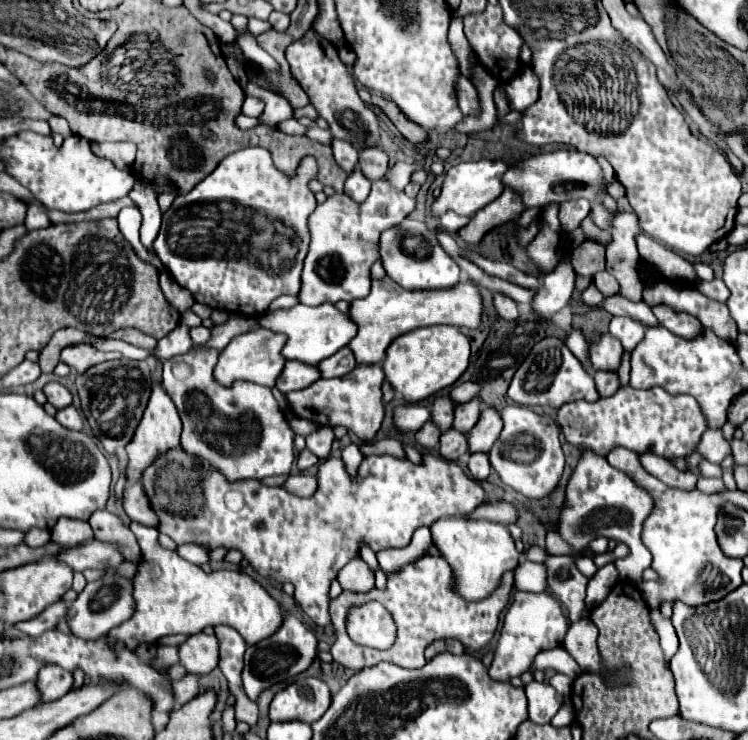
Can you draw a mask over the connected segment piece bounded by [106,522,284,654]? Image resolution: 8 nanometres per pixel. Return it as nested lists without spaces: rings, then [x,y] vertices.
[[[132,522],[130,530],[134,532],[140,548],[142,562],[138,564],[138,574],[134,582],[132,598],[136,602],[134,614],[128,622],[122,622],[112,632],[108,632],[108,644],[114,648],[122,642],[132,654],[144,644],[156,644],[162,636],[172,634],[196,634],[204,626],[226,624],[238,630],[248,646],[276,634],[284,622],[284,612],[280,604],[250,576],[234,570],[202,572],[196,564],[182,560],[176,552],[164,550],[156,538],[158,530]]]

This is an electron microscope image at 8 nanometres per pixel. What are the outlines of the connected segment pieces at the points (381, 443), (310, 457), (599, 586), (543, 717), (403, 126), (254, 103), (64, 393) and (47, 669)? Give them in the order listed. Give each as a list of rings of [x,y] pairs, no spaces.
[[[392,438],[362,444],[362,446],[360,446],[360,452],[362,452],[364,456],[370,456],[370,454],[388,454],[388,456],[394,456],[394,458],[400,458],[400,460],[406,458],[406,452],[404,452],[402,444],[400,444],[398,440],[392,440]]]
[[[302,450],[302,452],[298,454],[298,468],[300,468],[300,470],[312,468],[316,462],[318,462],[318,456],[312,454],[310,450]]]
[[[606,564],[598,568],[598,572],[590,578],[588,588],[586,588],[586,606],[590,610],[596,608],[606,598],[606,594],[612,590],[616,582],[618,582],[618,570],[614,568],[614,564]]]
[[[530,682],[526,686],[528,696],[528,720],[538,724],[548,724],[556,710],[560,708],[560,698],[548,682]]]
[[[360,90],[360,98],[362,98],[366,104],[380,108],[380,110],[392,120],[392,124],[400,130],[400,134],[402,134],[404,138],[408,138],[410,142],[416,144],[416,142],[424,142],[424,140],[426,140],[428,132],[426,132],[424,128],[416,126],[414,122],[406,120],[404,114],[402,114],[390,100],[386,100],[386,98],[382,98],[382,96],[376,96],[376,94],[368,92],[368,90]]]
[[[245,95],[242,105],[242,114],[249,117],[259,117],[264,110],[264,104],[258,98],[252,98],[250,95]]]
[[[56,382],[46,384],[46,386],[44,386],[44,394],[46,394],[48,402],[50,402],[56,410],[62,410],[64,406],[72,404],[72,394],[70,394],[62,384],[56,384]]]
[[[54,664],[44,666],[38,674],[36,686],[40,686],[40,702],[52,702],[70,690],[72,674]]]

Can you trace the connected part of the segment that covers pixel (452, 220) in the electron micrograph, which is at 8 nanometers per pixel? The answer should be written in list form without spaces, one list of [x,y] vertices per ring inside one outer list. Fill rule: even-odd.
[[[450,210],[446,212],[444,216],[442,216],[440,221],[444,229],[448,230],[449,232],[455,232],[466,226],[471,219],[472,216],[458,216],[455,212]]]

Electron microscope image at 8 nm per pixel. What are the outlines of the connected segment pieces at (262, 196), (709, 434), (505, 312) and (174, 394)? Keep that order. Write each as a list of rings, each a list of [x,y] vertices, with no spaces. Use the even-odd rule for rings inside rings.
[[[244,148],[244,150],[238,150],[230,156],[226,156],[218,166],[216,170],[206,176],[200,184],[196,184],[190,192],[186,194],[178,194],[170,206],[170,210],[166,214],[162,214],[162,226],[160,226],[160,234],[156,236],[156,242],[154,242],[154,252],[156,256],[164,262],[166,270],[172,274],[172,278],[184,286],[186,290],[190,290],[196,298],[202,296],[204,298],[204,304],[210,306],[210,308],[218,308],[218,310],[226,310],[226,312],[240,312],[240,314],[246,314],[246,316],[260,316],[268,310],[268,306],[282,294],[292,294],[292,296],[298,296],[300,292],[300,274],[302,274],[302,260],[306,258],[306,252],[308,252],[308,226],[306,226],[306,220],[308,216],[314,212],[316,208],[316,200],[314,200],[314,194],[308,190],[308,182],[316,176],[316,160],[314,158],[304,158],[298,166],[298,172],[296,176],[288,178],[284,176],[280,170],[276,170],[276,166],[272,164],[272,158],[270,158],[270,152],[264,150],[264,148]]]
[[[706,430],[696,444],[696,454],[700,454],[704,460],[720,464],[726,454],[730,454],[730,444],[722,438],[720,430]]]
[[[494,294],[494,308],[496,308],[496,314],[500,314],[500,318],[504,318],[506,322],[512,322],[518,318],[516,302],[502,294]]]
[[[190,350],[164,360],[162,384],[182,418],[182,448],[206,460],[228,482],[290,474],[294,462],[294,434],[286,424],[272,390],[252,382],[236,382],[232,388],[216,384],[212,368],[218,350]]]

